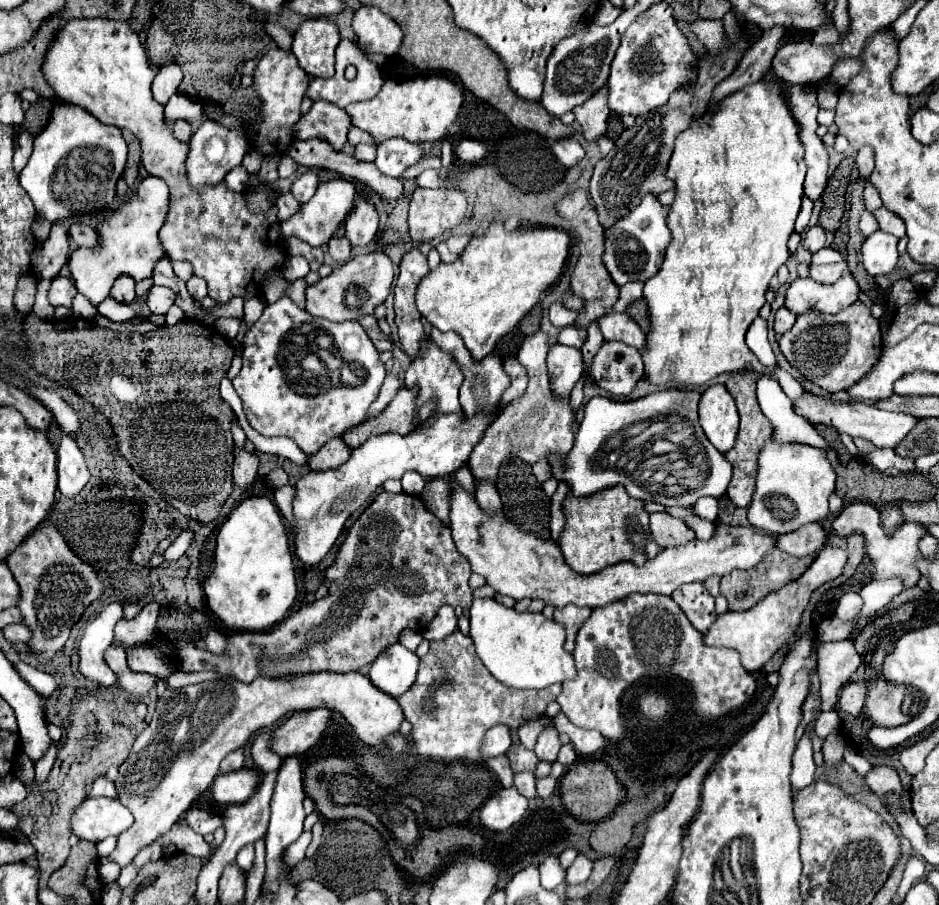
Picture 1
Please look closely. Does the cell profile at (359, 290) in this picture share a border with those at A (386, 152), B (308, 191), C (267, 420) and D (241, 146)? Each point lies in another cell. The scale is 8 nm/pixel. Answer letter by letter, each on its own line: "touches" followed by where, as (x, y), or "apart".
A: apart
B: apart
C: touches (328, 319)
D: apart

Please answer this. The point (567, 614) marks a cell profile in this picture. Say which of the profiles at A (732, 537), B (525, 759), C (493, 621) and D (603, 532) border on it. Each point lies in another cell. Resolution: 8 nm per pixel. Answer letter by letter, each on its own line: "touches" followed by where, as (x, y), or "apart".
A: touches (575, 605)
B: apart
C: touches (564, 634)
D: apart

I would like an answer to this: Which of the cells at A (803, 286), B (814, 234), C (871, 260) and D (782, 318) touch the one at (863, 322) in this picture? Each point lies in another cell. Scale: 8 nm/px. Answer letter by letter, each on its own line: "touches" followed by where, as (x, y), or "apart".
A: touches (828, 313)
B: apart
C: apart
D: touches (788, 329)

